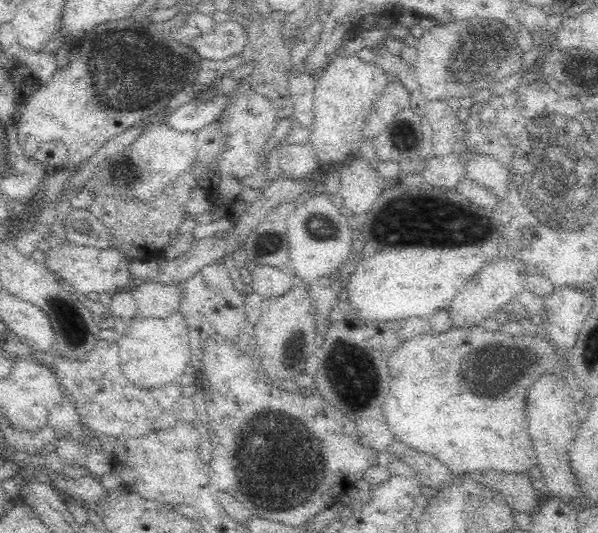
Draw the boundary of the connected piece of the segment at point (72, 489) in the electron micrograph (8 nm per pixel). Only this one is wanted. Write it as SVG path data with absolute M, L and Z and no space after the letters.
M50 474L55 488L59 488L60 492L81 498L85 504L96 505L103 502L103 498L108 491L101 484L96 476L86 474L78 478L63 478L61 474Z

